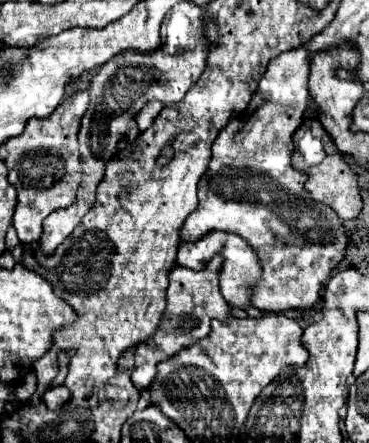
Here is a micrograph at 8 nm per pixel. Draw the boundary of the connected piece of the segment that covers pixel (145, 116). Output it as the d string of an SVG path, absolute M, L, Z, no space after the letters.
M149 101L147 105L141 107L141 111L135 115L135 121L137 121L137 127L139 131L145 131L153 125L155 117L159 115L159 111L163 109L163 103L161 101Z

